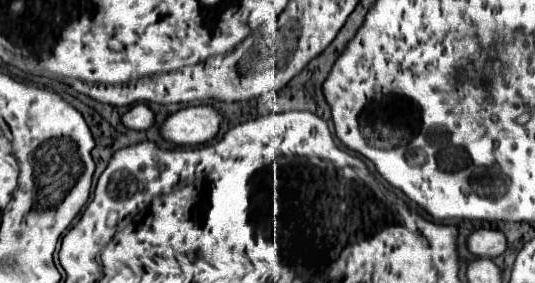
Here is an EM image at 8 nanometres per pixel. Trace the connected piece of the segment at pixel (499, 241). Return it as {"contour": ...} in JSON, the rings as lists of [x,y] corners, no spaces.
{"contour":[[[476,230],[468,238],[468,250],[482,258],[496,258],[506,252],[506,236],[500,230]]]}

